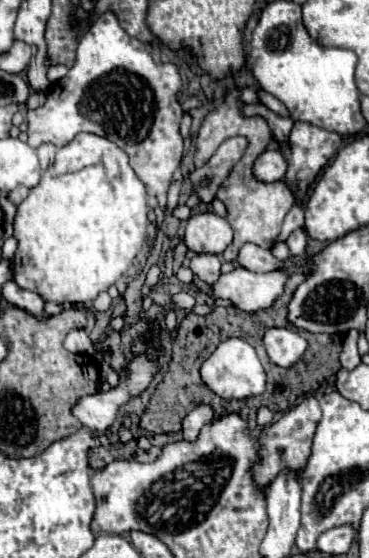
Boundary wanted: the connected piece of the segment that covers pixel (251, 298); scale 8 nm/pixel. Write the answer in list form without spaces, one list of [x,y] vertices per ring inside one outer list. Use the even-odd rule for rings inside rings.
[[[240,265],[228,275],[220,275],[218,283],[212,283],[212,295],[224,301],[230,301],[242,311],[266,309],[282,295],[288,275],[284,269],[272,273],[254,273]]]

